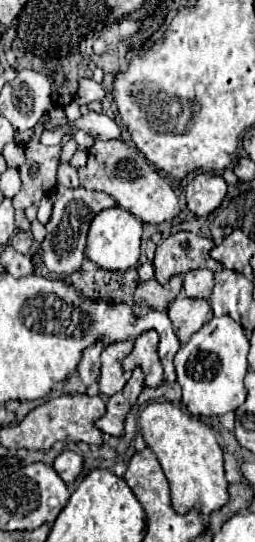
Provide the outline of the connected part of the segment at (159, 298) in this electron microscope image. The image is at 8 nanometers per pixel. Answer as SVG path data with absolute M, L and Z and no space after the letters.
M180 275L172 277L166 285L160 285L158 281L146 281L140 283L136 293L134 293L134 301L140 307L150 307L150 309L158 309L158 311L166 311L168 305L176 299L176 295L182 289L182 281Z

